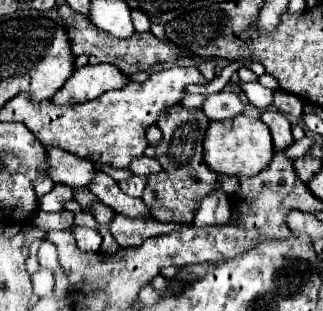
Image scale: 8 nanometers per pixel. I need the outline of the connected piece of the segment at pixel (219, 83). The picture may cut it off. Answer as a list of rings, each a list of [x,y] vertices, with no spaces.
[[[252,59],[233,61],[223,68],[221,74],[216,76],[208,85],[188,85],[188,87],[186,87],[186,93],[209,95],[220,92],[230,82],[231,76],[234,72],[237,72],[241,67],[249,66],[252,62]]]

